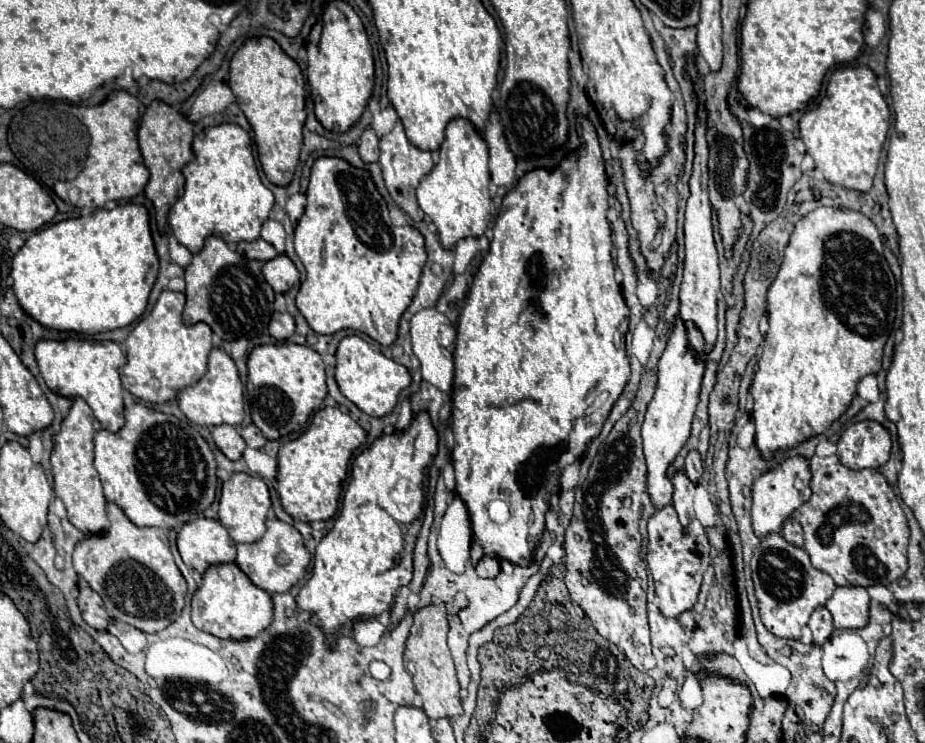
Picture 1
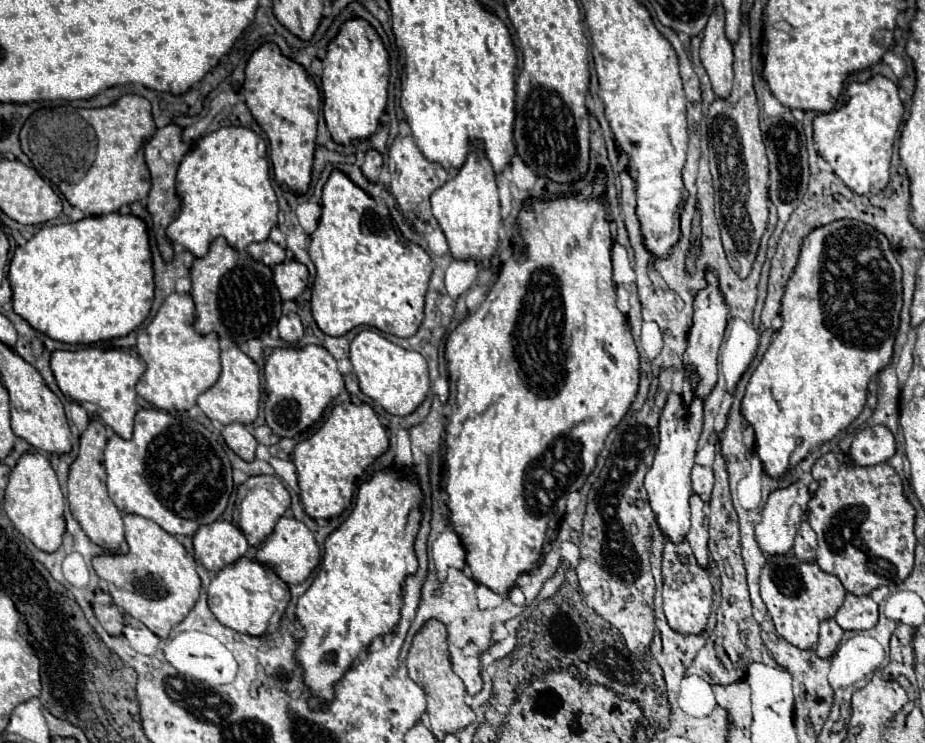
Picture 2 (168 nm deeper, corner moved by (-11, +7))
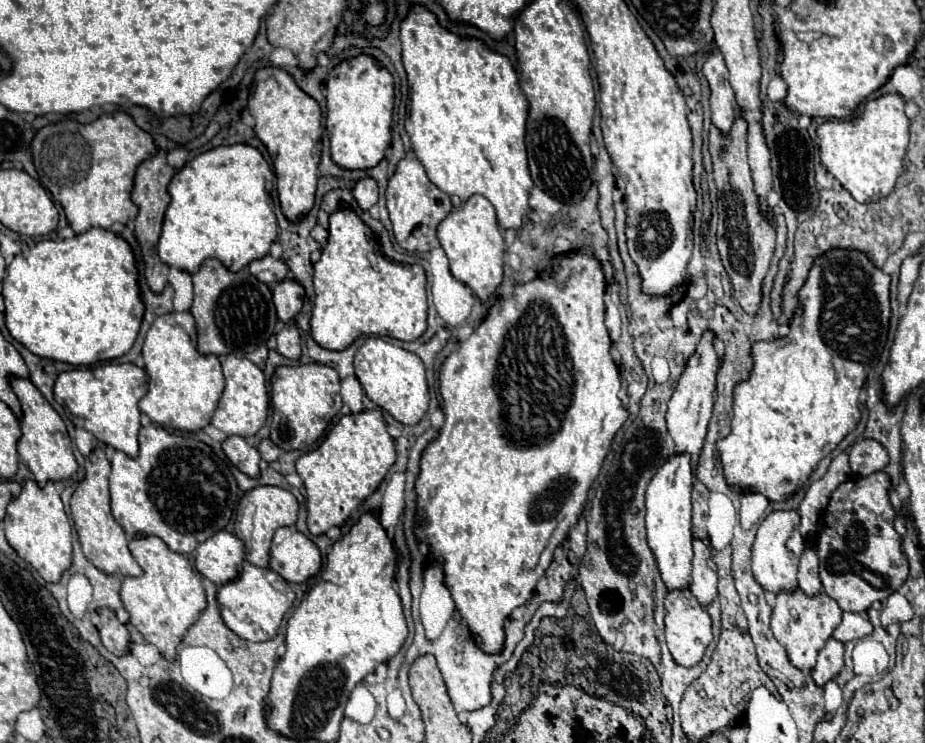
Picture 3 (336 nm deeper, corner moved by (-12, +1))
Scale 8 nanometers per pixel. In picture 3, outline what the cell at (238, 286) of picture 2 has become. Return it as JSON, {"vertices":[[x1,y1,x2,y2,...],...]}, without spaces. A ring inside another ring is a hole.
{"vertices":[[208,258,192,276,194,304,190,312,196,318,198,350,202,354,246,354,264,344,278,322,272,292,268,284,250,274,250,290,246,272,232,272,220,260]]}

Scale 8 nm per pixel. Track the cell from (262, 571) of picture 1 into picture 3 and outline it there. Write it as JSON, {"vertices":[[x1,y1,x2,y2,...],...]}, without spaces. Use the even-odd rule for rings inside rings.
{"vertices":[[290,526,276,530,270,548,270,568,288,584,306,582,320,570,320,566,320,550,308,536]]}

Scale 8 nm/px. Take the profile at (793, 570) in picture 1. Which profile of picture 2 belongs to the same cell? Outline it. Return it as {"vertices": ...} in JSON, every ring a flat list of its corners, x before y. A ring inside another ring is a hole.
{"vertices":[[793,554,785,556,765,556,767,562,761,570,761,598,773,618,775,630,789,644,809,650,815,648,819,634,819,624,835,616,845,600,843,584,833,576,823,572,817,564,807,564,797,560]]}

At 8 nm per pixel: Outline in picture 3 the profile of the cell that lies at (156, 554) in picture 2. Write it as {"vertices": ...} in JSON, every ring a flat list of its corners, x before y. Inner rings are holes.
{"vertices":[[158,536,132,538,128,548,144,574,122,578,122,604,130,614,130,622,138,628,146,642,154,644,164,658,174,660,176,646,182,640,186,628,194,624,206,608,206,594,200,576,196,570,192,570,192,564,186,556,172,552]]}

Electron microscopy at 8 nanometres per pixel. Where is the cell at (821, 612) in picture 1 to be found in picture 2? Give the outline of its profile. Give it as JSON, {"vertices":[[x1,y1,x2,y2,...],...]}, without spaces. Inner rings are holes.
{"vertices":[[825,620,819,630,819,642,815,646,815,654,819,658,831,658,841,638,843,638,843,630,839,628,839,624,835,620]]}

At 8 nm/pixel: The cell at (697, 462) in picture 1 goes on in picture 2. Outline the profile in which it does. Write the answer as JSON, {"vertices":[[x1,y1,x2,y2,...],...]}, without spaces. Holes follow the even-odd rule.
{"vertices":[[697,464,693,466,691,480,693,480,693,492,699,494,707,502,711,496,711,488,713,488,713,470]]}

